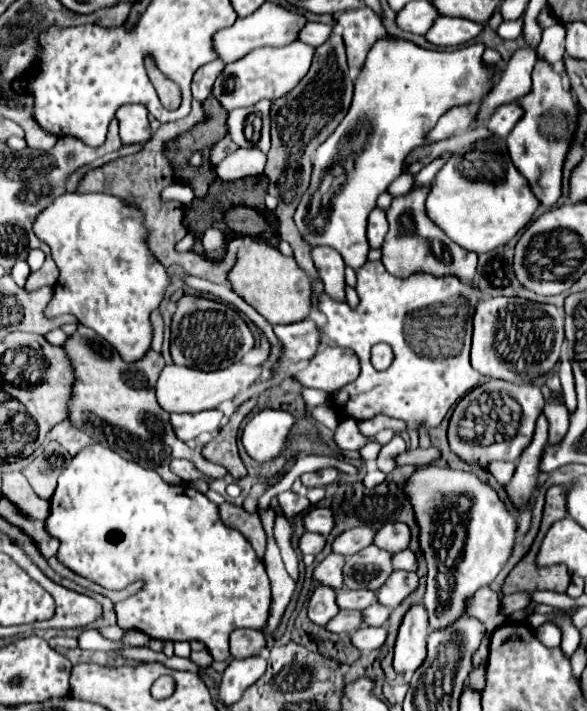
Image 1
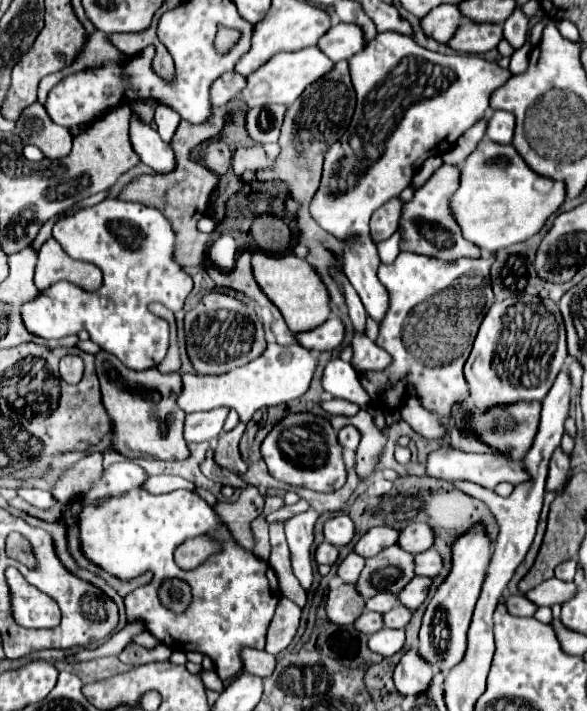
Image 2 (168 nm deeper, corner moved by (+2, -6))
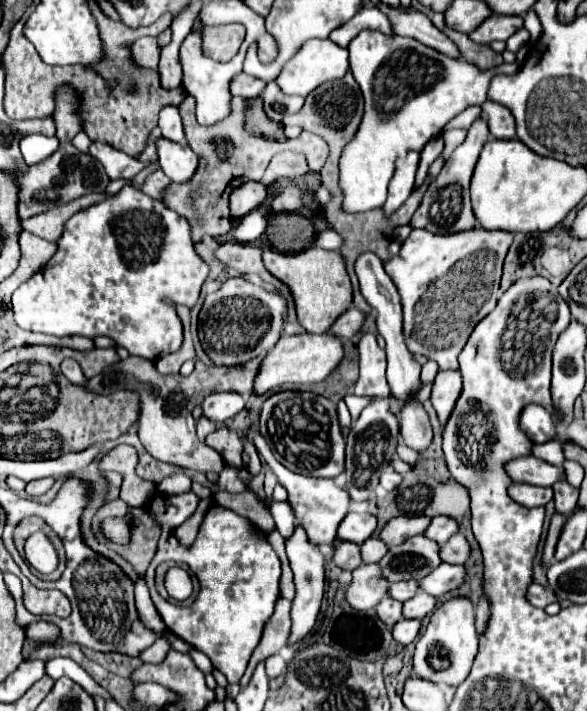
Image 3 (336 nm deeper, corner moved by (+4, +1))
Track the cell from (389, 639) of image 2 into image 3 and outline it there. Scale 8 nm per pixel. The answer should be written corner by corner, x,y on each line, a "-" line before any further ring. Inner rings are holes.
400,620
390,630
392,630
392,638
396,638
398,644
408,646
418,636
420,620

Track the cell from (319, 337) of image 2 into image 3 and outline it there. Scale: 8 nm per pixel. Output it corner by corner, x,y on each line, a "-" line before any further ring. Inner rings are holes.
348,308
344,314
340,314
340,320
332,324
332,330
328,330
328,334
336,334
338,338
348,340
362,328
362,322
364,322
364,314
356,308

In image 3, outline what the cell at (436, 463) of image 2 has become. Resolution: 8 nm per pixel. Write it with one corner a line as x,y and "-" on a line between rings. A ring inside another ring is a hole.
534,456
514,458
512,462
508,462
508,466
504,466
504,470
508,470
508,476
514,482
526,482
536,486
552,486
554,482
564,478
564,468
556,468

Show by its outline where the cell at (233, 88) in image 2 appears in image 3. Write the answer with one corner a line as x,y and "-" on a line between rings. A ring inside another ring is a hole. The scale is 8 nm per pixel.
240,72
236,78
232,78
232,96
242,96
242,98
254,98
258,96
262,90
264,90
266,82
258,80
258,78
252,78
244,72

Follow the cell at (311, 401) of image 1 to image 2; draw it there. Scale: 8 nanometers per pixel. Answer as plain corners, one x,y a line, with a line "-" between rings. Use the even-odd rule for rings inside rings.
330,399
330,401
324,401
322,407
330,413
330,415
344,415
344,417
352,417
360,411
358,405
354,403
348,403
344,399

